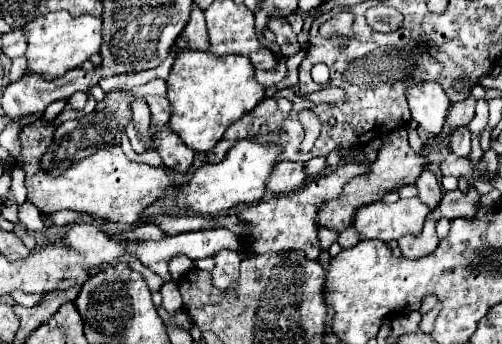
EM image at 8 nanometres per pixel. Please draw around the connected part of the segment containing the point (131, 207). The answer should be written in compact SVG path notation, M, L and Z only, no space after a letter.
M38 120L26 128L20 130L20 144L22 144L22 168L26 172L26 190L28 190L28 202L34 202L38 210L42 212L58 212L58 210L76 210L86 212L90 216L98 216L110 222L124 222L134 224L138 222L142 210L150 204L154 204L158 198L164 196L164 190L170 186L168 168L152 168L148 164L132 162L126 158L120 146L112 146L108 150L98 150L90 158L80 160L78 164L72 164L64 174L50 176L42 170L40 160L42 154L50 148L54 140L56 124L54 120L44 122Z

